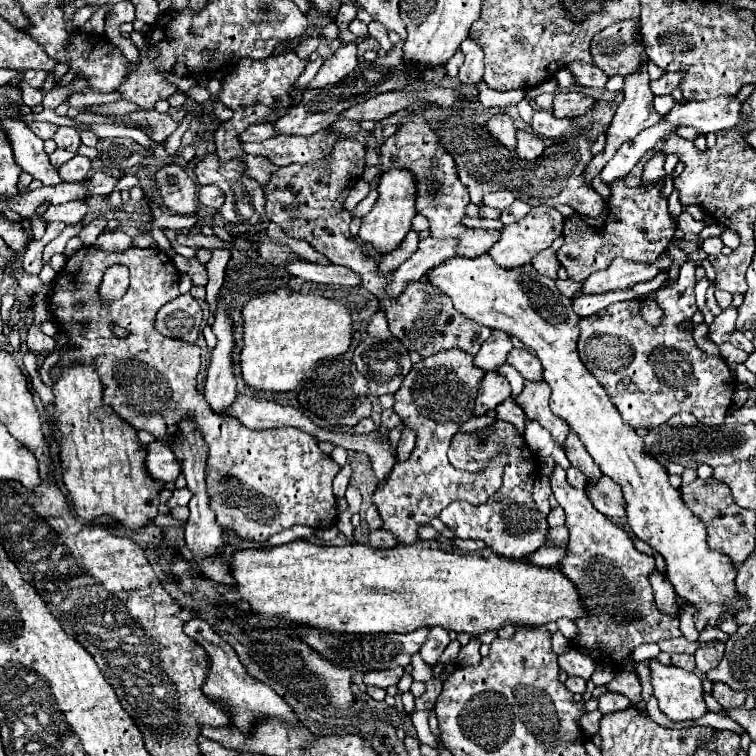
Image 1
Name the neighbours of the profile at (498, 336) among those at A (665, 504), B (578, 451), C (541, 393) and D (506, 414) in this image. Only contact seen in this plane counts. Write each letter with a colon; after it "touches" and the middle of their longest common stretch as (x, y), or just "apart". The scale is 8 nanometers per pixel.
A: touches (503, 330)
B: apart
C: apart
D: apart

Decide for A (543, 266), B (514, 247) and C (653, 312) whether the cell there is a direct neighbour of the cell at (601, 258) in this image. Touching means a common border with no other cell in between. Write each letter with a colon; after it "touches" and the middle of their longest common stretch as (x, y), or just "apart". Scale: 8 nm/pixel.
A: touches (557, 258)
B: touches (562, 226)
C: apart

